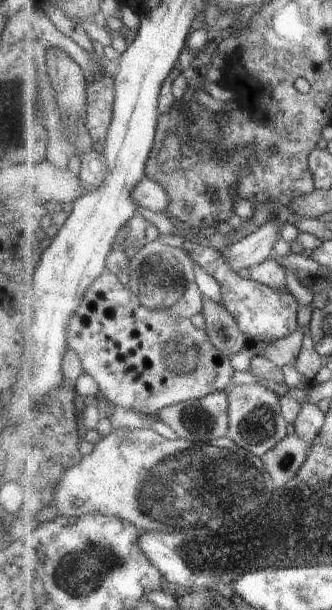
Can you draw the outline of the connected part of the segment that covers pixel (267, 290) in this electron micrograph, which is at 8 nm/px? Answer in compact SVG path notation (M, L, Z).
M186 240L184 249L209 275L212 275L221 285L222 300L225 307L237 318L242 330L249 334L250 339L257 342L271 343L294 334L298 330L298 312L301 302L296 295L287 288L272 288L258 280L244 278L239 272L228 264L228 260L222 256L222 249L214 250L212 247L204 246Z

